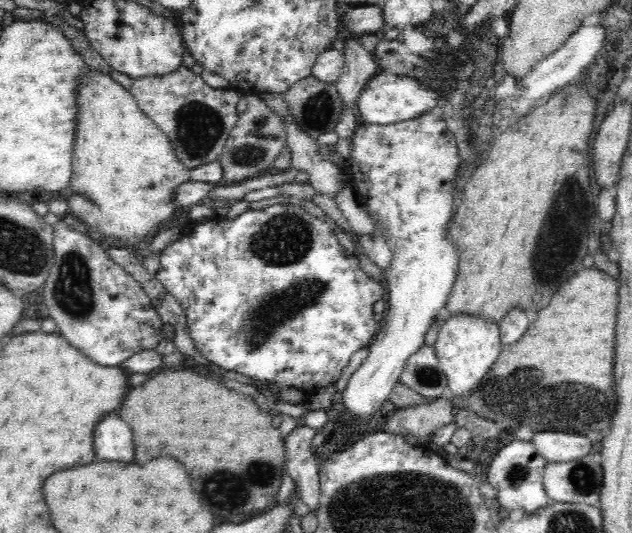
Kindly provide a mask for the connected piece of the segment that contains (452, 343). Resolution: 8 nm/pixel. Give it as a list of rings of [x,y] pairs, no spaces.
[[[476,314],[449,315],[439,329],[433,347],[442,370],[447,375],[447,391],[453,396],[471,395],[501,355],[499,323]]]

